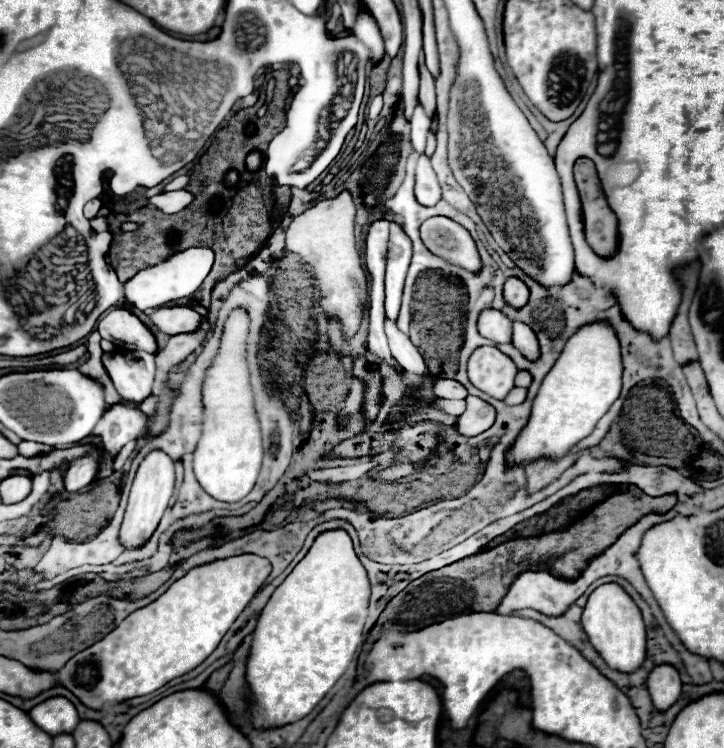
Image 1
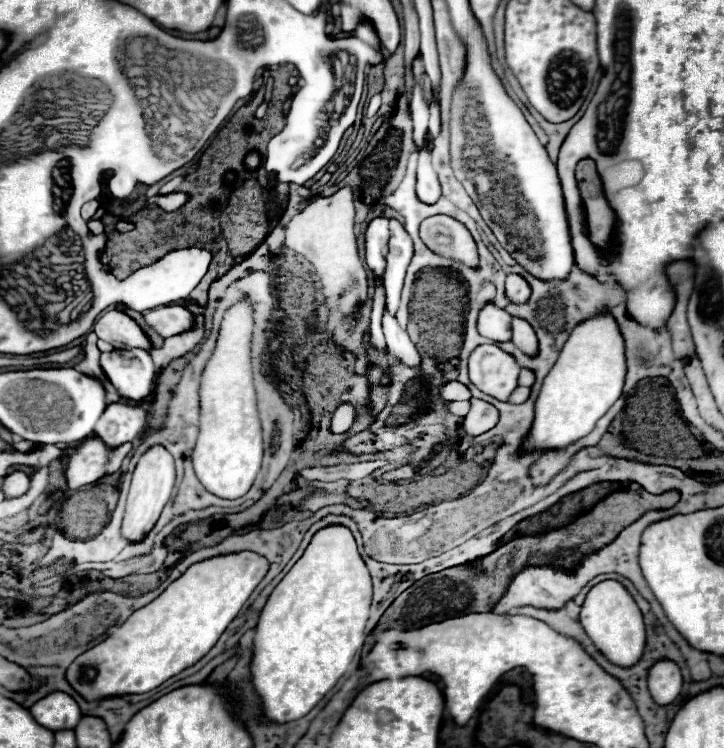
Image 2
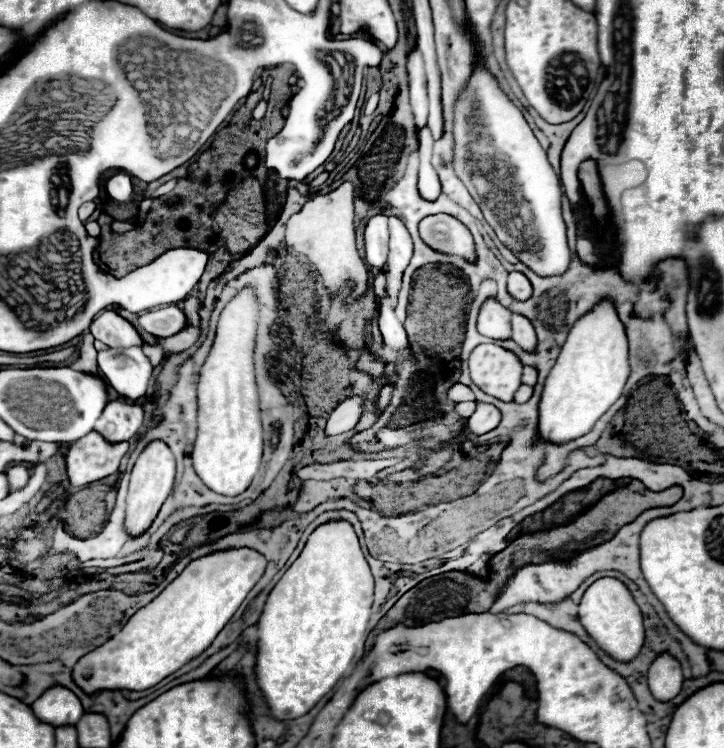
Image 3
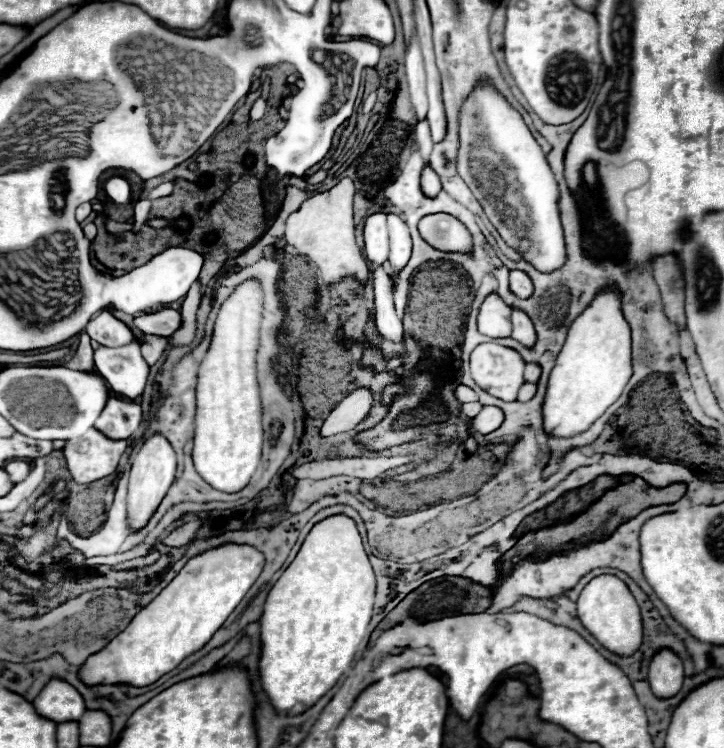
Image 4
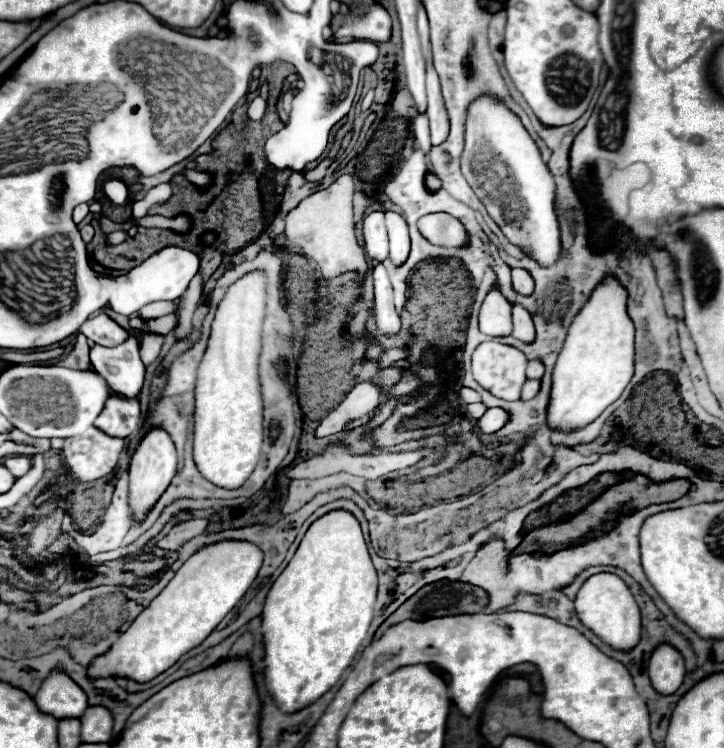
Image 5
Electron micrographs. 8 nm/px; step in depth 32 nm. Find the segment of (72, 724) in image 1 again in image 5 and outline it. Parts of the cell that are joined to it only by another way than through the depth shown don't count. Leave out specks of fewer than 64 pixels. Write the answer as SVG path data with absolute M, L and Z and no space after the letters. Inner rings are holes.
M62 670L48 674L34 700L42 712L52 714L58 720L70 716L78 718L88 708L86 692Z

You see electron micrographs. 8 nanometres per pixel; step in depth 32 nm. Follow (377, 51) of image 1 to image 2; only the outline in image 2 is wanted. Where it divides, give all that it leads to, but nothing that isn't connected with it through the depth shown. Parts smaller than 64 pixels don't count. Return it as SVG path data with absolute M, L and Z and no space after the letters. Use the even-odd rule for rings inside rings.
M364 22L364 24L360 24L356 30L354 30L354 36L356 38L360 38L360 40L364 40L366 44L370 44L370 46L374 46L376 50L380 50L380 40L378 40L378 36L376 36L376 32L372 30L372 26L368 24L368 22Z

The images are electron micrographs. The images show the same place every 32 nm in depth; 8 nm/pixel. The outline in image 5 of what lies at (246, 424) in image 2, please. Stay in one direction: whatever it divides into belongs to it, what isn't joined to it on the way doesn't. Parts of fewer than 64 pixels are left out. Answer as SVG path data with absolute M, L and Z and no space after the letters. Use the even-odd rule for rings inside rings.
M254 270L228 286L210 326L210 340L198 364L194 388L194 462L204 478L222 488L240 488L258 464L262 448L262 388L258 358L262 350L262 324L266 316L266 272Z

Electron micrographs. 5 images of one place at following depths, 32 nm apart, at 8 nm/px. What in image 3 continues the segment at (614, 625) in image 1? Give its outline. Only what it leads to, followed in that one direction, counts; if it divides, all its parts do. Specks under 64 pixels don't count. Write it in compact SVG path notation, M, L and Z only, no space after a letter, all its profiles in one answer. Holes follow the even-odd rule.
M598 578L596 582L592 582L580 604L578 604L578 616L580 622L584 624L586 632L596 640L596 644L606 650L612 658L626 662L632 660L642 644L644 644L644 624L642 624L642 612L634 600L634 596L628 592L628 588L624 586L624 582L616 580L616 578Z

